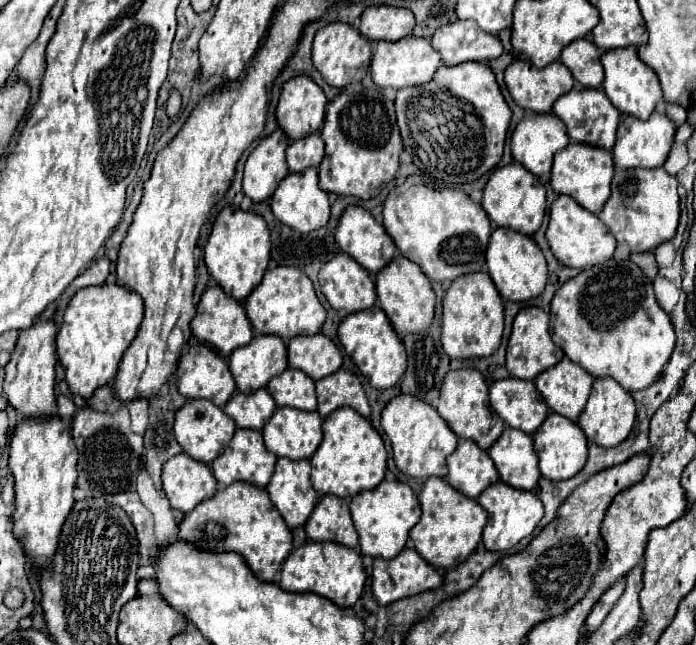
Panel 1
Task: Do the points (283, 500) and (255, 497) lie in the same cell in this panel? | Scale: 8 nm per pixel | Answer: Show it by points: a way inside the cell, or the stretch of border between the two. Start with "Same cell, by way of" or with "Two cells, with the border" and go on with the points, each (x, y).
Two cells, with the border (265, 488), (268, 491), (272, 504), (276, 507), (276, 510), (279, 510), (288, 528), (292, 529)

